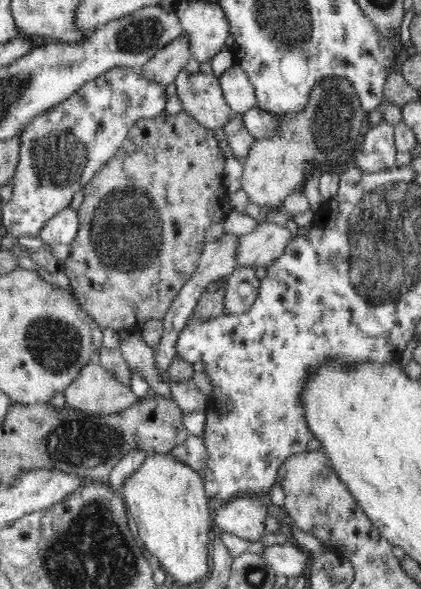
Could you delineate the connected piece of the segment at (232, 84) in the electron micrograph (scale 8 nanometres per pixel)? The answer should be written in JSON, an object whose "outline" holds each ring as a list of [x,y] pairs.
{"outline":[[[232,65],[218,77],[218,82],[233,113],[245,113],[257,106],[256,88],[240,65]]]}

